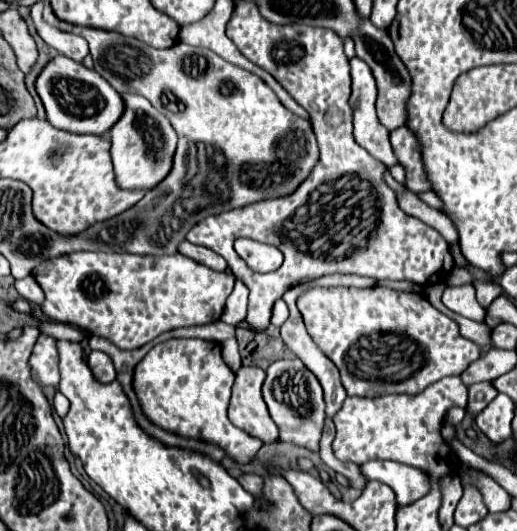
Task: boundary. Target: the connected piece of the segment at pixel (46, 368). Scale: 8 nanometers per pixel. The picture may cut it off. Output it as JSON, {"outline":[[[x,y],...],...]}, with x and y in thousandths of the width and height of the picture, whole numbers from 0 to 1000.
{"outline":[[[89,629],[74,633],[58,670],[58,693],[81,727],[112,723],[116,716],[112,663],[108,663],[108,640],[101,633],[89,633]]]}

